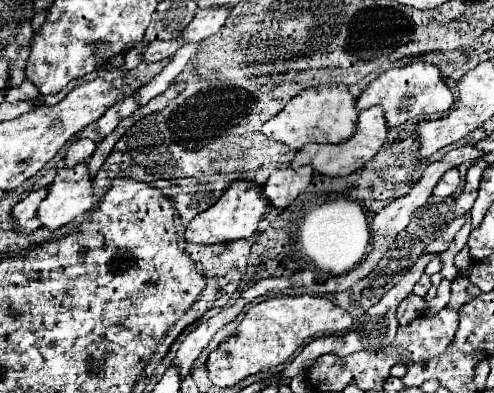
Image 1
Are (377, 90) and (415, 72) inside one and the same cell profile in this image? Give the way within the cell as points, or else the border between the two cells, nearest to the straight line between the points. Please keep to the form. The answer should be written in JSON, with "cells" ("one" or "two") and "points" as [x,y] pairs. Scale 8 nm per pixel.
{"cells":"one","points":[[400,78]]}

